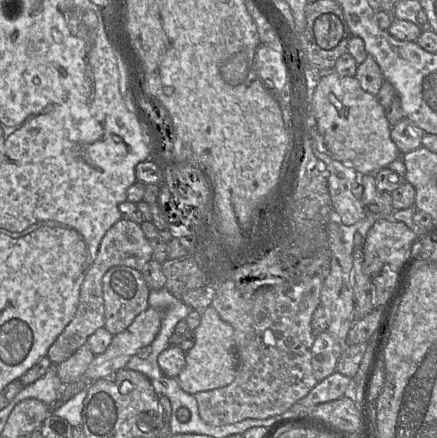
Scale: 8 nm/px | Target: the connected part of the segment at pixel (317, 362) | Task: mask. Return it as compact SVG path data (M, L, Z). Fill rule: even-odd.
M328 331L315 336L311 349L313 374L321 381L336 371L336 364L345 344L340 343Z

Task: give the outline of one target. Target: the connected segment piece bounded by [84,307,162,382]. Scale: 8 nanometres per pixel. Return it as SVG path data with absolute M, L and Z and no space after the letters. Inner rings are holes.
M149 307L141 312L124 331L113 336L105 352L95 356L84 376L94 382L126 368L132 356L154 341L161 322L162 313L159 310Z

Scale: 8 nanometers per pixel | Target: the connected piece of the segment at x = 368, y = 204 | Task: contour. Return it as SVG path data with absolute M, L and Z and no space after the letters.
M374 174L360 176L359 198L366 217L375 221L389 219L395 211L391 193L377 189Z

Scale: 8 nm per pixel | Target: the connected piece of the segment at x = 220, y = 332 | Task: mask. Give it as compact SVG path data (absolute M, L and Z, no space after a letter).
M211 304L204 309L194 334L195 344L185 352L185 366L176 377L179 386L185 392L194 395L229 385L238 374L239 366L232 326L220 317Z

